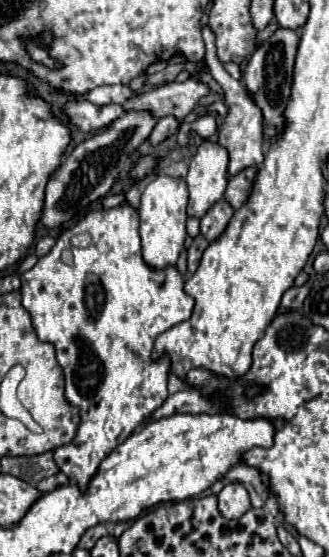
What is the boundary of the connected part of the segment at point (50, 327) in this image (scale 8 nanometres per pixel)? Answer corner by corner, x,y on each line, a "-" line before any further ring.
119,205
119,207
113,207
109,211
95,211
95,213
89,213
87,217
83,217
75,227
67,229
65,233
61,233
61,237
57,239
55,247
37,261
37,265
33,269
29,269
27,273
21,275
21,295
23,295
23,307
29,311
31,315
31,321
33,321
33,327
37,331
37,337
41,341
49,341
55,345
57,349
57,361
59,365
63,367
63,375
65,375
65,395
69,399
69,403
77,405
81,409
81,425
77,429
77,435
75,439
69,443
69,445
63,445
63,447
57,447
55,449
55,463
57,467
77,483
77,487
81,491
87,489
91,477
97,473
99,469
99,463
115,449
119,447
135,429
139,429
139,425
143,425
155,409
159,409
163,405
163,401
167,399
167,379
169,379
169,357
161,357
159,361
153,361
151,359
151,351
153,351
153,343
155,343
155,337
161,335
163,331
175,327
177,323
185,321
191,317
191,311
193,311
193,299
183,291
183,279
179,275
179,271
175,267
167,267
167,269
151,269
143,257
141,257
141,239
139,235
139,215
133,207
129,205

